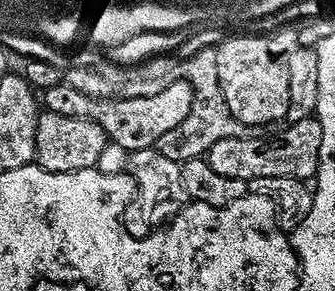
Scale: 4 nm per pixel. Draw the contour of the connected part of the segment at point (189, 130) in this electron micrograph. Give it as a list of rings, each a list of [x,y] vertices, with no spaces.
[[[211,48],[182,61],[174,59],[172,55],[151,57],[135,65],[118,65],[114,62],[102,61],[100,65],[67,68],[64,73],[64,83],[84,91],[84,95],[99,101],[100,99],[142,98],[144,95],[159,94],[168,83],[181,80],[189,82],[194,91],[192,109],[179,127],[174,127],[171,131],[160,135],[154,146],[168,159],[182,164],[188,159],[205,156],[212,145],[221,139],[254,139],[264,135],[263,126],[245,125],[232,115],[228,103],[224,100],[223,92],[220,91],[219,72],[216,71],[214,54],[215,50]]]

